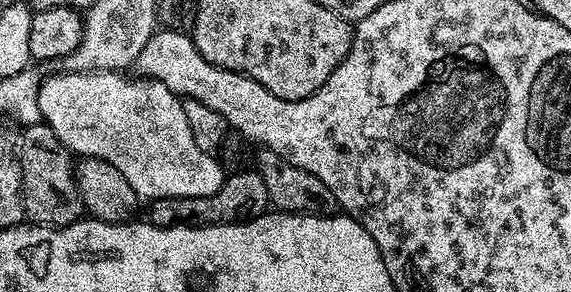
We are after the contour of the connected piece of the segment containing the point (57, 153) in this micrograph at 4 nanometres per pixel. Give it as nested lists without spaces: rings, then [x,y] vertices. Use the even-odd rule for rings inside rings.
[[[44,123],[24,126],[25,134],[19,137],[21,163],[21,202],[30,222],[60,227],[69,225],[82,216],[83,206],[77,190],[75,161],[61,140]]]

